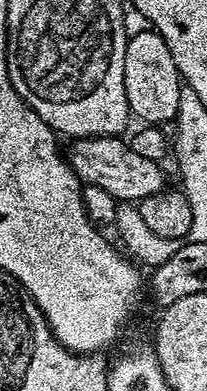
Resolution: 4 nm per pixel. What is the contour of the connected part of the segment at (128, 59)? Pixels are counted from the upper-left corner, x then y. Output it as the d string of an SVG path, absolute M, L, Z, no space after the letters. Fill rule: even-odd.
M153 30L129 37L124 50L124 94L128 98L131 117L138 116L143 125L162 126L173 121L180 106L180 90L184 81L178 74L178 67L168 50L168 42Z

